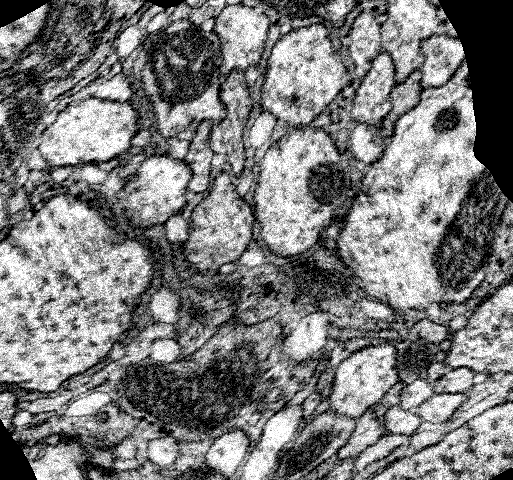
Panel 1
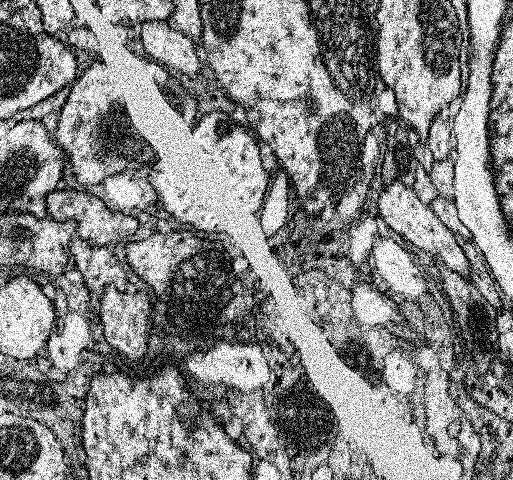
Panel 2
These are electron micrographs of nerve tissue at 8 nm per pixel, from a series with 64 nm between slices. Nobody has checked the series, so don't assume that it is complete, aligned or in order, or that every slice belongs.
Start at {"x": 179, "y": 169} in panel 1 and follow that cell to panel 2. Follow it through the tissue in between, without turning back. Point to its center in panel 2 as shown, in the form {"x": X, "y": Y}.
{"x": 126, "y": 318}

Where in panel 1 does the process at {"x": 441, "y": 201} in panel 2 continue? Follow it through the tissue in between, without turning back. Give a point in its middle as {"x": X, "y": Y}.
{"x": 396, "y": 422}

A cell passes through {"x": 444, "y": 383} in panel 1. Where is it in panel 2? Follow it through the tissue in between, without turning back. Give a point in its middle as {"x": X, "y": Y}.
{"x": 439, "y": 140}

